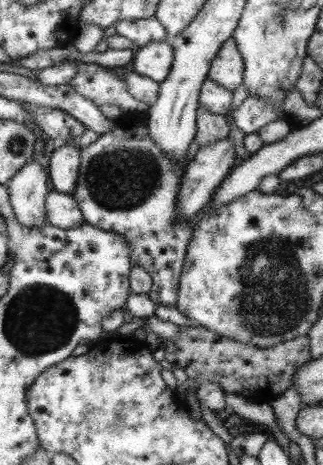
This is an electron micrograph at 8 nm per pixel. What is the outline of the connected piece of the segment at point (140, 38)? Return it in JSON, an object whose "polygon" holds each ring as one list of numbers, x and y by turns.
{"polygon":[[151,16,143,19,130,19,114,21,115,35,128,39,133,50,147,45,147,43,167,40,164,27]]}

